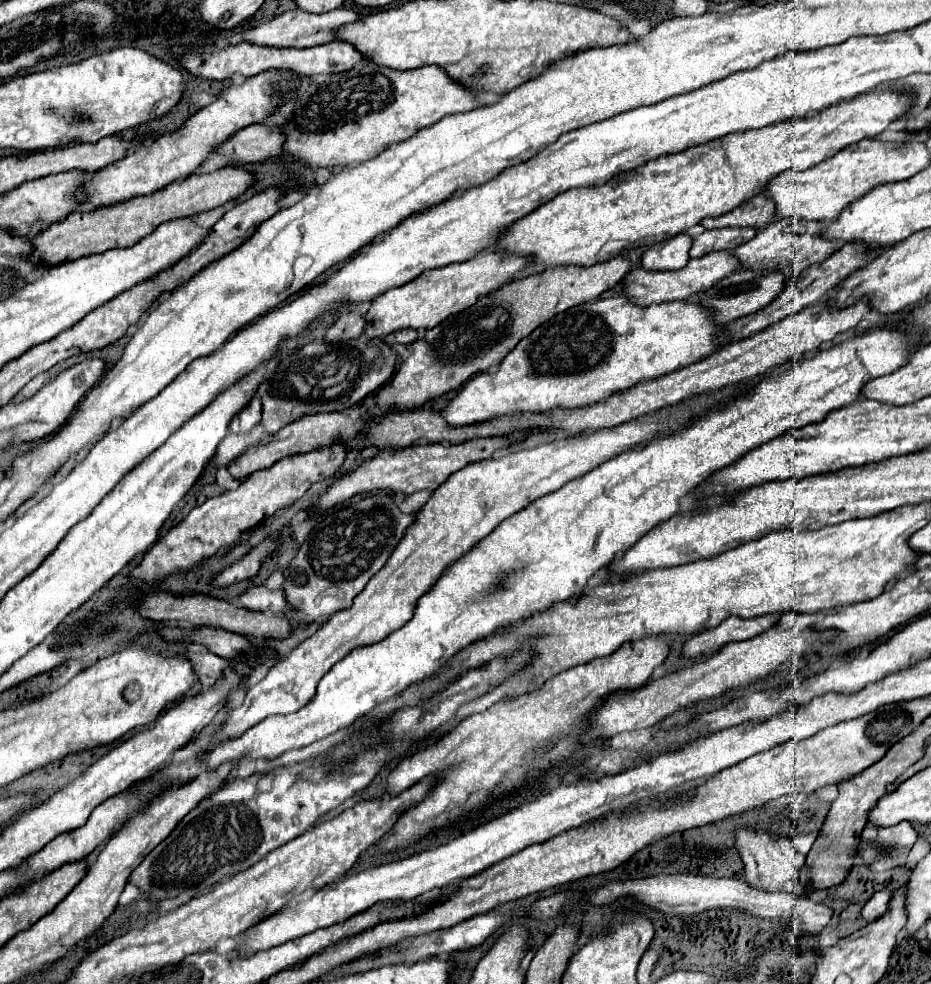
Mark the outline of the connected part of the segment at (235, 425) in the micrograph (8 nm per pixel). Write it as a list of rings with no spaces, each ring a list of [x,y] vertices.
[[[252,398],[252,402],[232,420],[230,430],[234,434],[248,434],[260,422],[260,416],[262,416],[262,402],[260,398]]]

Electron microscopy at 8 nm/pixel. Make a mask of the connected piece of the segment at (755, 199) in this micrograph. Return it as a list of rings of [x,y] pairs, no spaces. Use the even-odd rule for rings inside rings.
[[[762,194],[752,196],[750,200],[742,202],[738,208],[726,212],[718,218],[704,218],[700,224],[708,230],[712,228],[724,228],[724,226],[752,226],[752,228],[764,228],[774,218],[774,204]]]

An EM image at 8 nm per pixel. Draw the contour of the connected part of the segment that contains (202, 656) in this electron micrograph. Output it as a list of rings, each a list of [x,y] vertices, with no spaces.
[[[186,650],[182,656],[188,658],[188,662],[192,662],[196,678],[202,684],[202,688],[214,686],[222,678],[224,668],[230,666],[228,660],[224,660],[224,658],[220,658],[220,656],[212,654],[212,652],[192,652],[192,650]]]

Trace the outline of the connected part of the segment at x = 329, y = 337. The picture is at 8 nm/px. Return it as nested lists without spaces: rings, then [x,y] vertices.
[[[344,312],[324,334],[324,342],[328,344],[338,344],[338,342],[348,342],[352,338],[358,338],[364,332],[366,320],[360,314],[354,312]]]

